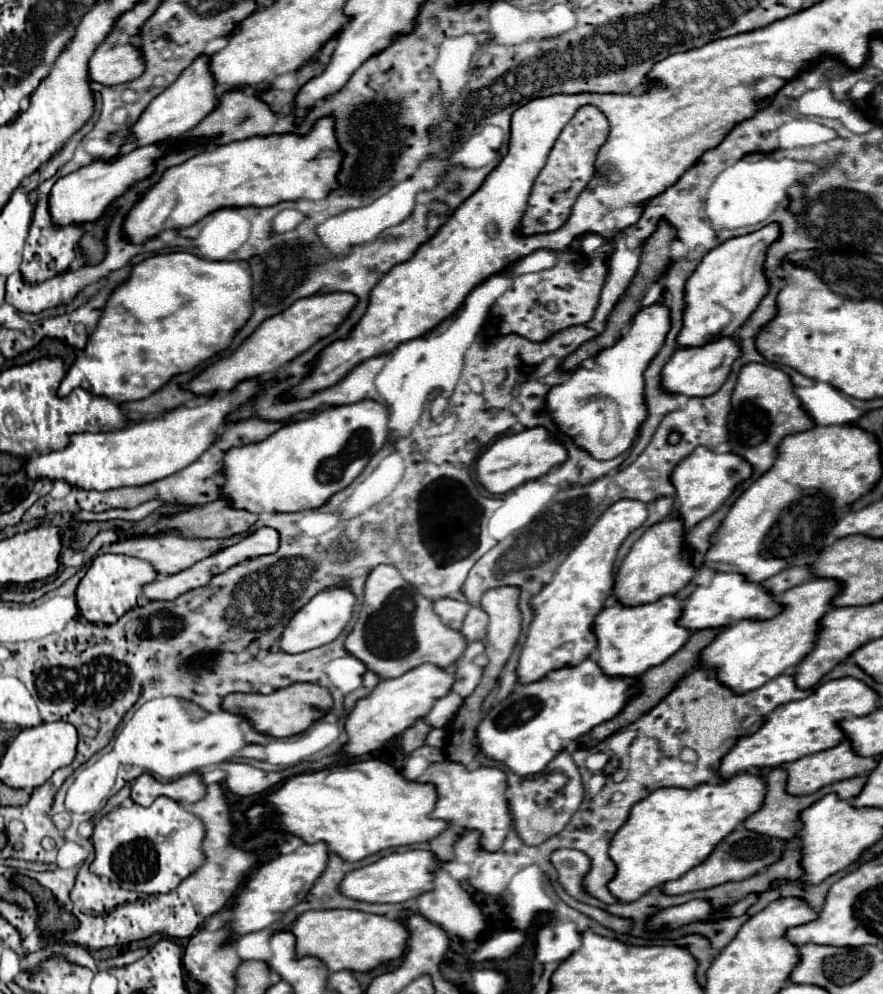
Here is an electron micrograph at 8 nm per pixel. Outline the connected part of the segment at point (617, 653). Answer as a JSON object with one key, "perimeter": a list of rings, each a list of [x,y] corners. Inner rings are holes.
{"perimeter":[[[663,596],[655,604],[627,608],[615,602],[595,618],[591,630],[597,638],[597,666],[609,678],[637,678],[645,670],[659,666],[675,654],[689,638],[689,630],[679,626],[681,602],[675,596]]]}

